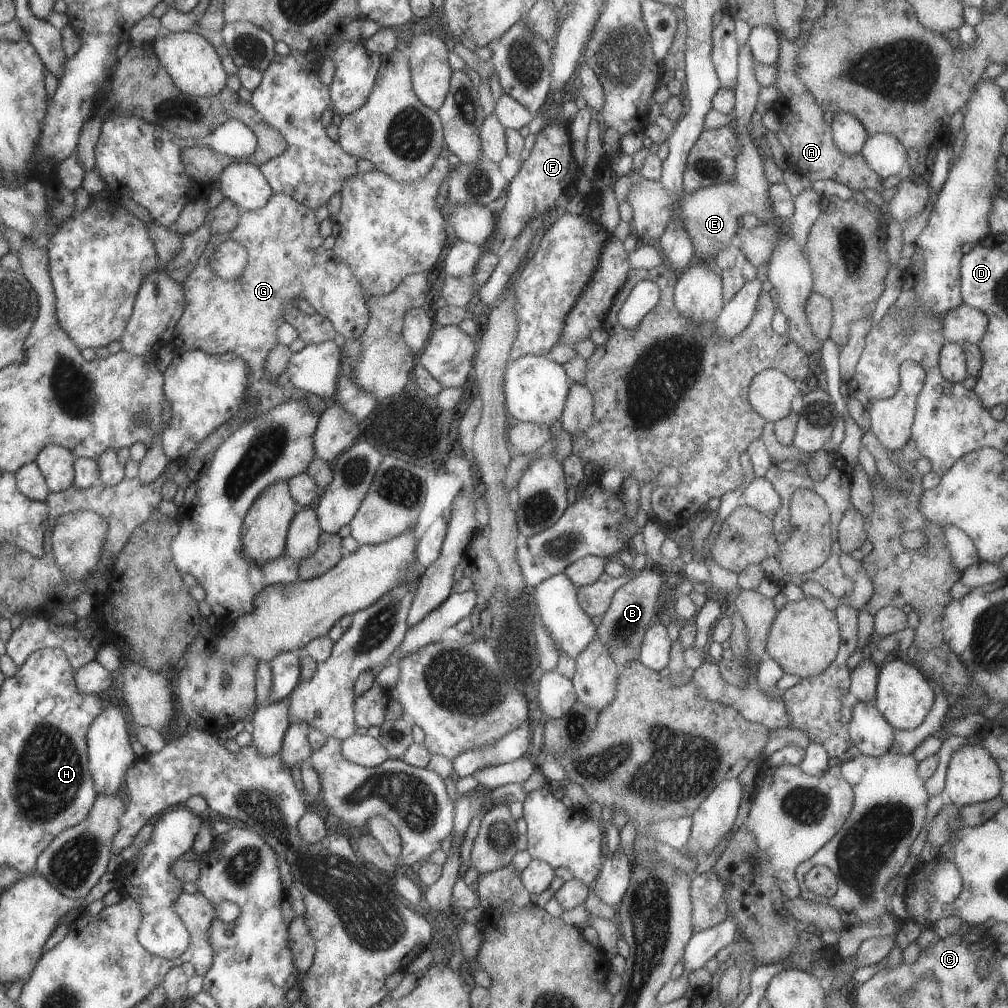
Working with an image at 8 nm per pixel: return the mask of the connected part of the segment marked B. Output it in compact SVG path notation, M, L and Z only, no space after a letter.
M644 568L641 574L635 575L615 590L607 610L603 612L601 623L595 628L595 636L599 638L599 642L603 642L603 646L607 648L607 652L619 668L631 660L637 661L643 636L654 623L655 616L661 608L658 597L662 581L660 575Z

